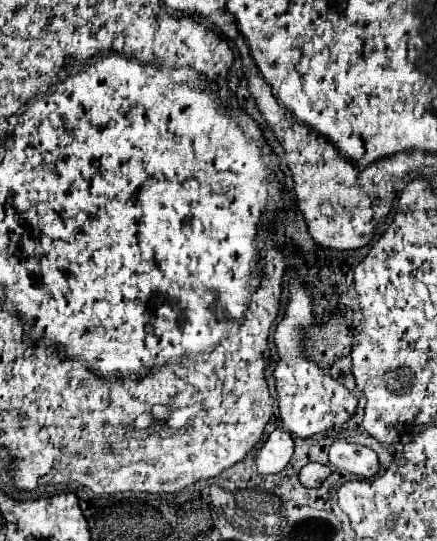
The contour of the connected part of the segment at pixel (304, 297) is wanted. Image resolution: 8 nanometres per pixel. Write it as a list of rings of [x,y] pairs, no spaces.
[[[291,271],[290,302],[286,308],[284,320],[276,328],[276,348],[280,354],[280,362],[274,370],[276,378],[276,392],[278,392],[278,406],[280,406],[280,418],[284,422],[284,430],[288,430],[294,436],[310,438],[314,434],[326,432],[328,428],[342,426],[356,410],[356,396],[350,394],[340,382],[330,378],[324,370],[320,370],[314,362],[308,362],[302,358],[300,350],[300,338],[302,328],[312,324],[312,297],[304,284],[298,279],[297,273]]]

